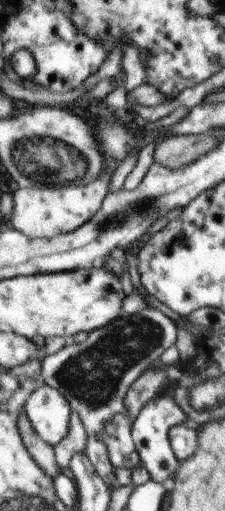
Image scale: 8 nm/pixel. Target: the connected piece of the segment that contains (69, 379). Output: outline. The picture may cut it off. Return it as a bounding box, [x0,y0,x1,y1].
[40,308,177,490]

